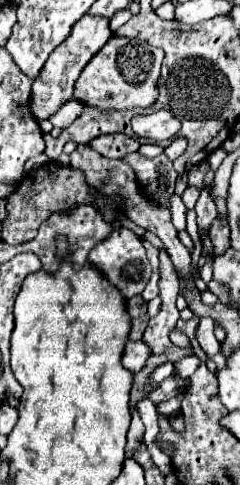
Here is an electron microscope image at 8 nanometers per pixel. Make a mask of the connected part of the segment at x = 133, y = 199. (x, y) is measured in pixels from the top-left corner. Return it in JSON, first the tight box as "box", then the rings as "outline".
{"box":[70,143,196,279],"outline":[[[82,143],[76,145],[76,151],[70,155],[70,161],[72,161],[74,167],[78,167],[78,169],[86,175],[88,185],[100,189],[104,195],[108,195],[108,197],[112,197],[112,199],[118,199],[118,201],[124,205],[126,215],[128,215],[136,225],[140,225],[140,227],[144,227],[144,229],[150,229],[152,233],[156,233],[156,235],[162,239],[162,243],[164,243],[164,247],[166,247],[166,251],[168,251],[168,255],[170,255],[170,259],[172,259],[172,263],[174,263],[174,267],[176,267],[176,271],[180,273],[182,279],[196,279],[196,275],[192,273],[190,251],[188,251],[188,249],[182,245],[182,241],[178,239],[178,231],[176,231],[176,227],[172,225],[172,219],[170,219],[170,209],[168,209],[168,207],[162,207],[160,203],[154,203],[154,201],[144,193],[144,187],[138,183],[136,173],[134,173],[134,169],[132,169],[128,163],[124,163],[122,159],[102,157],[102,155],[98,155],[96,149],[92,149],[90,145],[82,145]]]}

